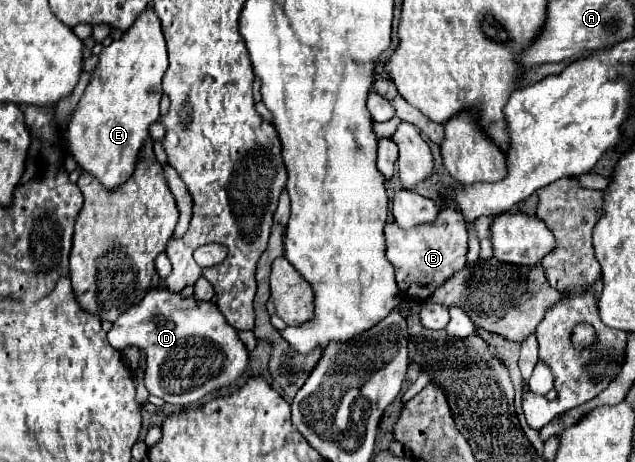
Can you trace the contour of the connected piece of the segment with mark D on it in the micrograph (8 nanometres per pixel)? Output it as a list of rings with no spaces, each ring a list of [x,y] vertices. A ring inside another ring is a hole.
[[[168,289],[148,291],[138,305],[122,313],[108,331],[108,341],[118,351],[128,345],[144,351],[148,357],[144,377],[148,393],[182,407],[194,405],[214,391],[232,387],[250,363],[246,345],[240,341],[238,331],[222,317],[216,303],[180,297]]]

